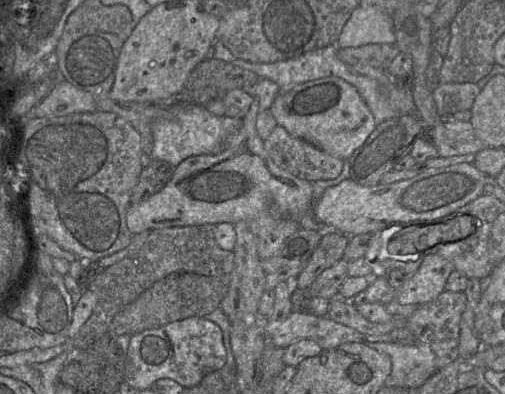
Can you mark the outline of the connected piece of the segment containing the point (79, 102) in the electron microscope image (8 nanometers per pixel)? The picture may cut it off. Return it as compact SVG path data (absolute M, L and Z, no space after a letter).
M62 81L56 84L46 97L34 107L34 116L36 118L65 116L97 110L91 93L77 88L67 81Z

